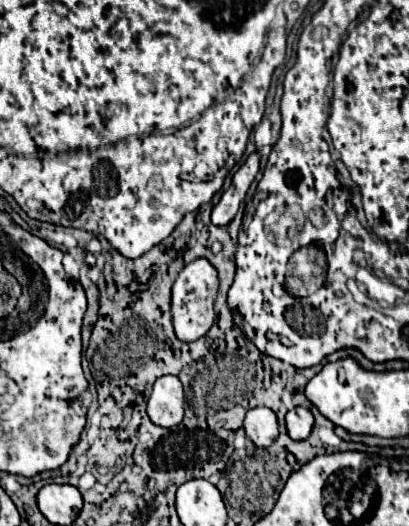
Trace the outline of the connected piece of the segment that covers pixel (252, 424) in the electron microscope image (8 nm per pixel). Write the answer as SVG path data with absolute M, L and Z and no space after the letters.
M252 408L246 414L244 420L244 428L246 428L246 436L256 444L256 446L270 446L276 436L278 436L278 422L276 422L276 414L270 408Z

